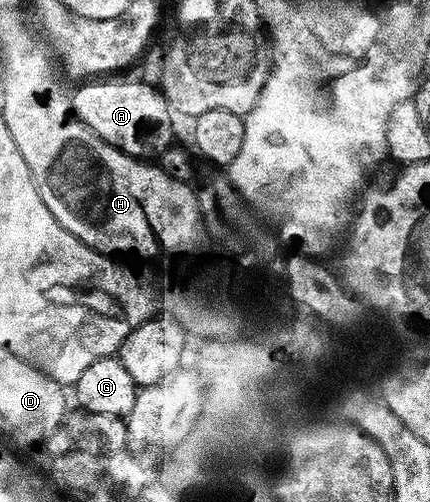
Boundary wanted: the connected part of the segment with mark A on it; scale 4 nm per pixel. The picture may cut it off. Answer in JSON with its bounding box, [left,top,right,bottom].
[72,78,174,158]

